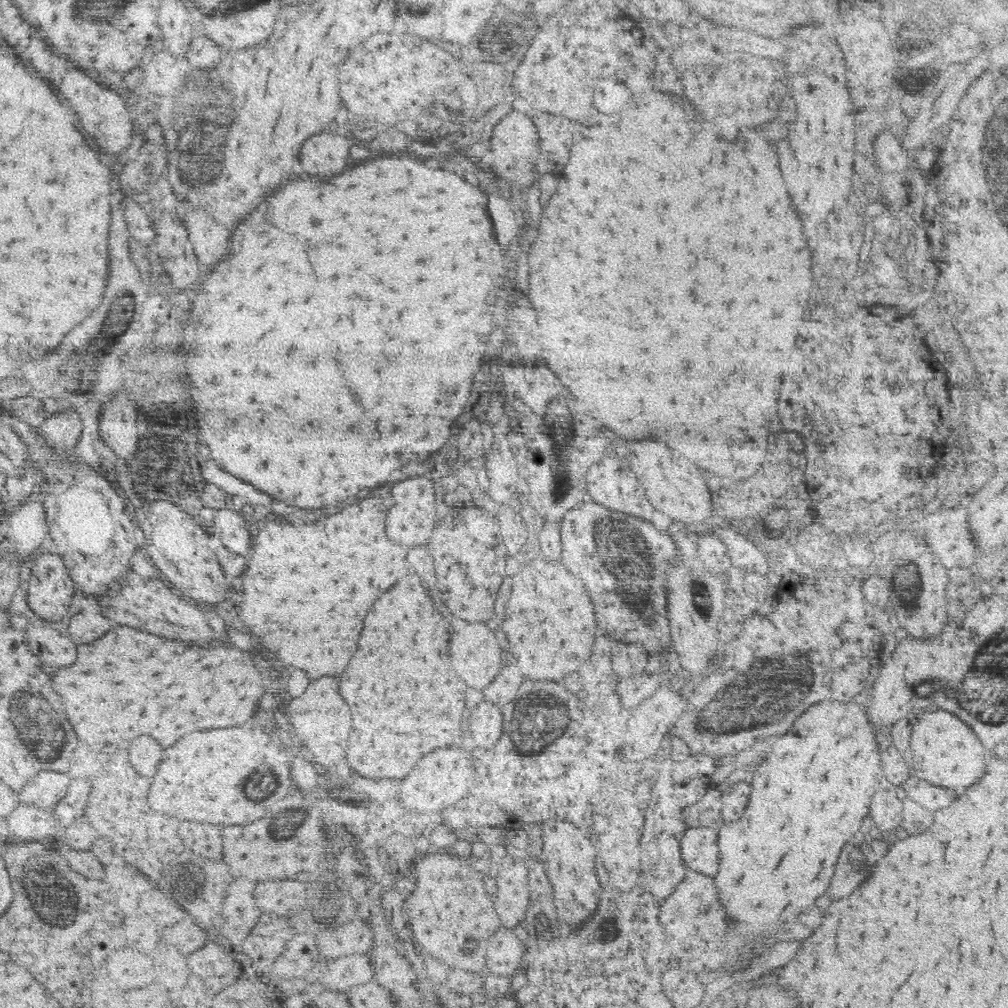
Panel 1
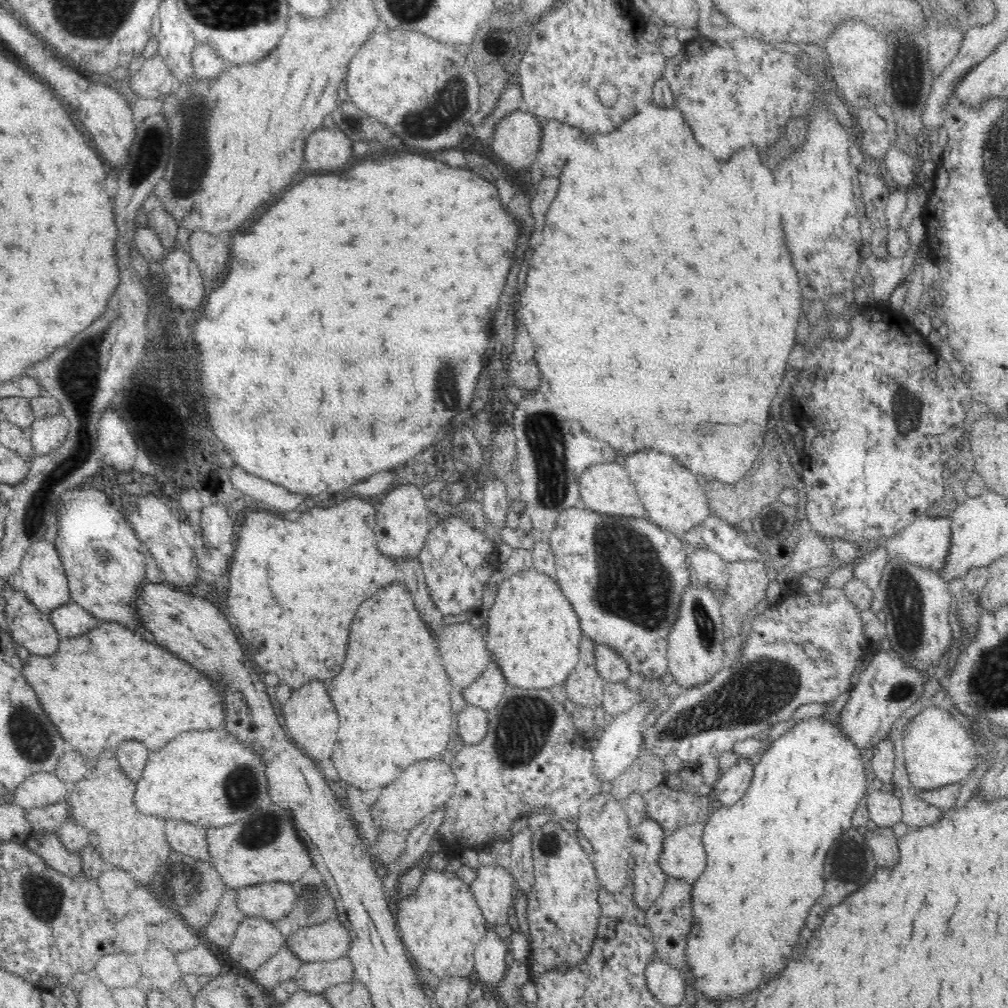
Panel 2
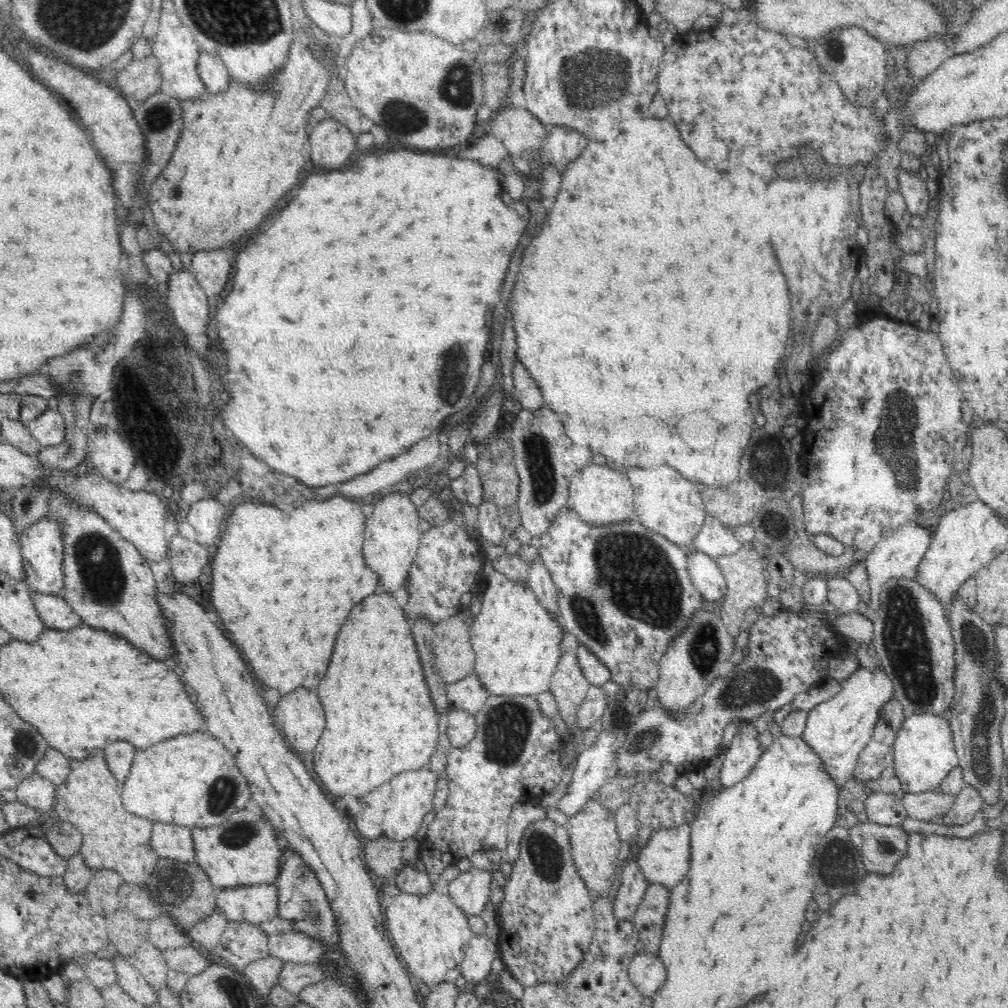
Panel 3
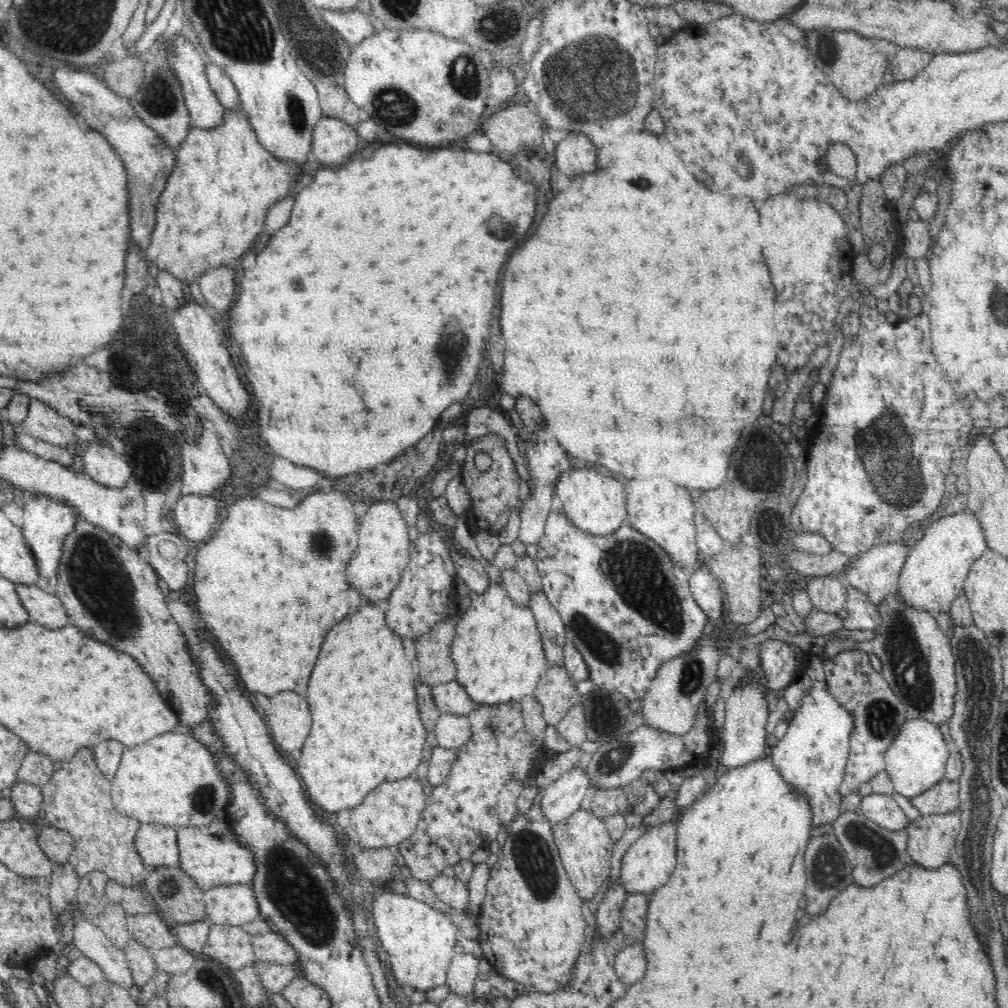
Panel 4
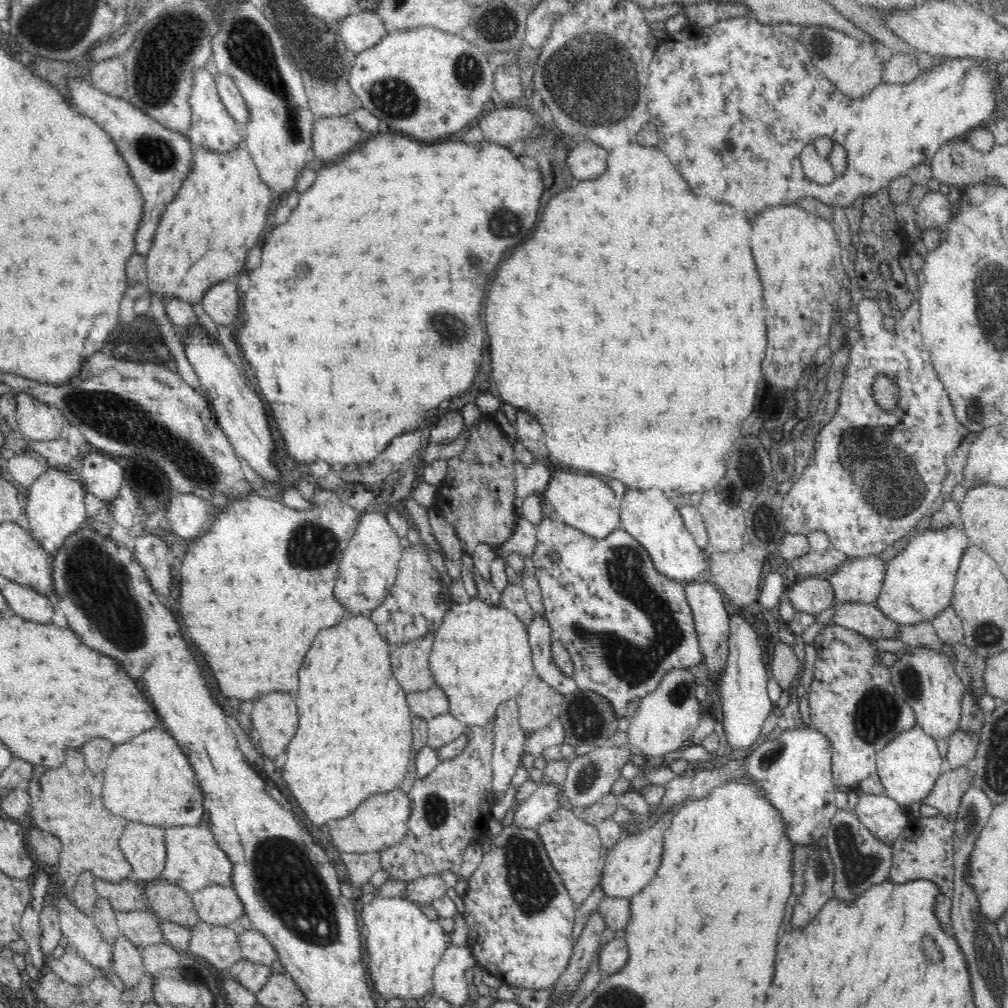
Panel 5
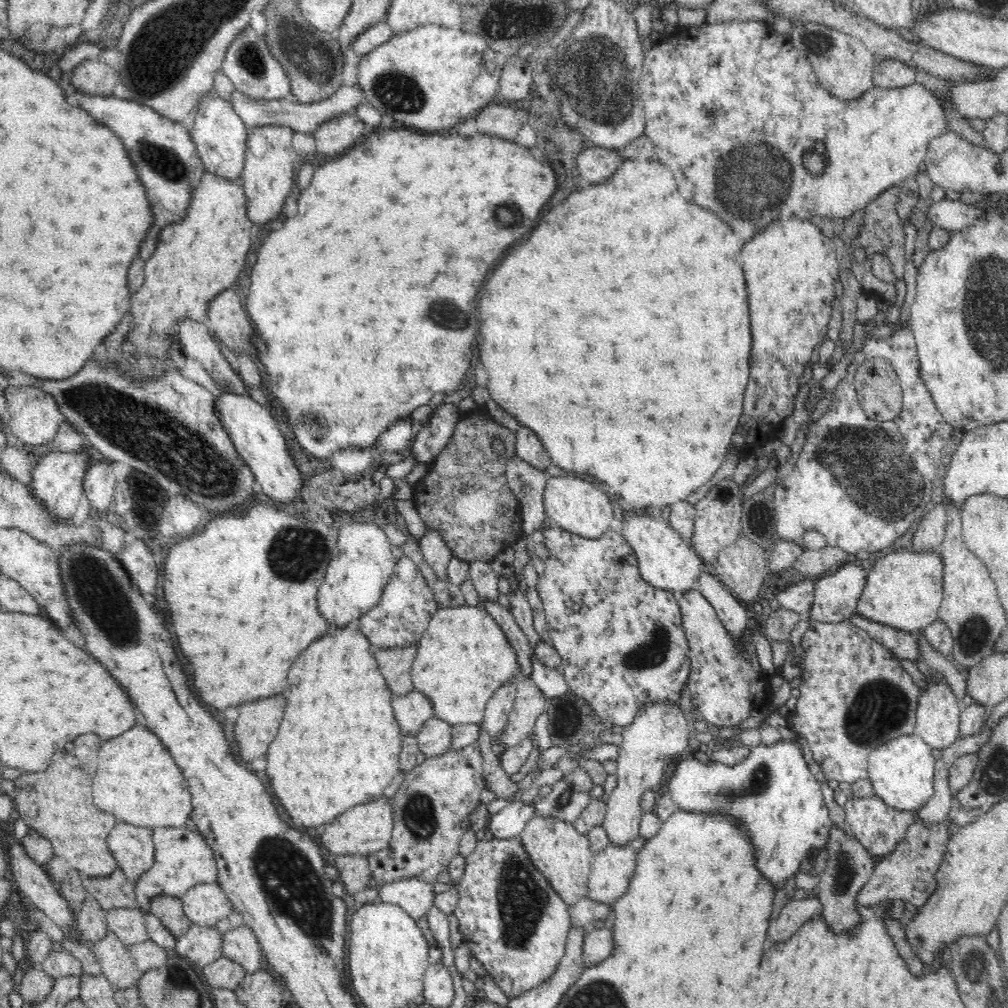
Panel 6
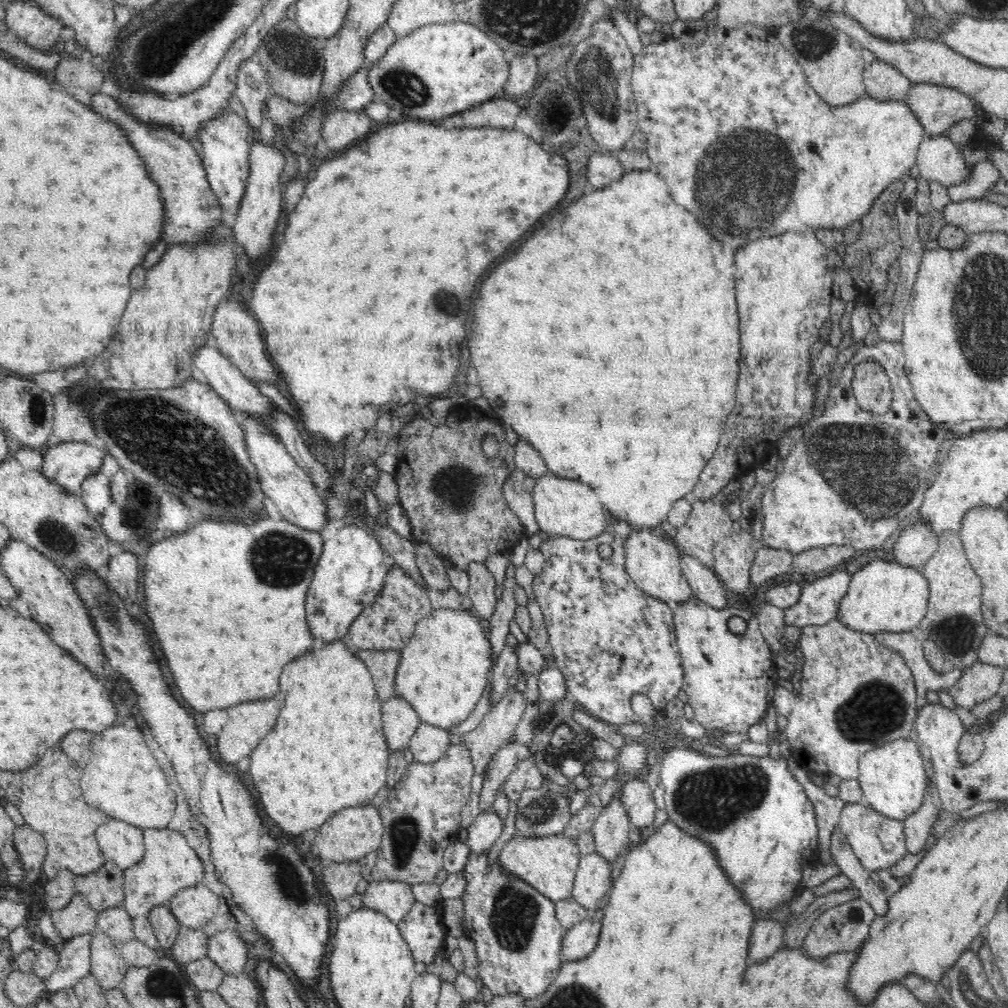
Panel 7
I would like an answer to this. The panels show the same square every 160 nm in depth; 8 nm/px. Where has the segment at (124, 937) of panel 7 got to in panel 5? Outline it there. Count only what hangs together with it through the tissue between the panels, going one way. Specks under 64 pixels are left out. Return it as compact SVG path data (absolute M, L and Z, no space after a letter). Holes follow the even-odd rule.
M149 909L116 911L116 922L120 934L132 941L139 949L165 943L164 933L160 929L160 920Z

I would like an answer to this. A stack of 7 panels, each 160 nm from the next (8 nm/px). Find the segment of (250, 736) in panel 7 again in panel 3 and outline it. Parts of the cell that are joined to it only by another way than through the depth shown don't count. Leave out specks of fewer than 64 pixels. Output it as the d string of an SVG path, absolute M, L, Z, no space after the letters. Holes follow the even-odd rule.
M294 690L280 698L280 708L275 708L273 723L292 750L312 752L322 736L326 716L316 692Z

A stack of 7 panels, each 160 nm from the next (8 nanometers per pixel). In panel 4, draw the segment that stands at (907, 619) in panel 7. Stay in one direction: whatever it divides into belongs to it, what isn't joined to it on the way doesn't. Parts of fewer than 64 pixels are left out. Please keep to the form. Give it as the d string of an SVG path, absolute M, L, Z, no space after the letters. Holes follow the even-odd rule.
M965 508L958 514L945 514L931 523L918 543L910 547L910 554L897 580L897 594L913 609L933 614L948 613L950 604L964 588L972 562L976 562L988 549L980 521L972 511Z

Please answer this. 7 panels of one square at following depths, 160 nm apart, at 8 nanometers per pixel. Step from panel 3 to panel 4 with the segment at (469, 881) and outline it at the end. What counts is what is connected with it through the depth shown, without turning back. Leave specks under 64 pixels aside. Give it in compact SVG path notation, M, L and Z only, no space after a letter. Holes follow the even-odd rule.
M458 873L454 876L442 874L430 882L431 888L436 896L445 902L453 911L463 911L470 904L470 889L468 882L462 881Z

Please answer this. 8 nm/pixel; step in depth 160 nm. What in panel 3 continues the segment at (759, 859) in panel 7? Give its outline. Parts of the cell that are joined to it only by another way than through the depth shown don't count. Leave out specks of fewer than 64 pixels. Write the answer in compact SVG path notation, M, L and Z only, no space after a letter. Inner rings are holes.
M860 666L841 685L836 696L808 712L806 729L800 736L814 749L814 753L820 755L826 771L840 789L853 777L860 752L872 738L879 722L881 709L888 701L895 699L892 679L886 675L882 666L875 670Z

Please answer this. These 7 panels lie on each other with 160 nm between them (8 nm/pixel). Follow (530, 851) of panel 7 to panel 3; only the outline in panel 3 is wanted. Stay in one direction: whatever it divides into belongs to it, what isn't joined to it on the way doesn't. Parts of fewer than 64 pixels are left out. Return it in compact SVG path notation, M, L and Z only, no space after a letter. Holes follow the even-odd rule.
M598 800L588 801L576 814L569 817L566 826L571 845L572 861L578 869L578 875L584 879L586 888L593 896L606 895L609 887L617 884L620 874L614 875L615 866L621 862L618 854L621 839L617 834L614 812L604 808Z

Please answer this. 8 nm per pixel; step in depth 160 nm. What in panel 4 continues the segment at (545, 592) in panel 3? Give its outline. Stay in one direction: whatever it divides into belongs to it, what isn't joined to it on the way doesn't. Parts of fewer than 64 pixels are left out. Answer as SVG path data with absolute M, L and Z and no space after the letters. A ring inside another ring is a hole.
M540 590L531 594L529 598L529 607L536 617L538 631L544 647L547 664L562 665L564 660L564 644L566 640L566 631L560 613L548 602L544 591Z

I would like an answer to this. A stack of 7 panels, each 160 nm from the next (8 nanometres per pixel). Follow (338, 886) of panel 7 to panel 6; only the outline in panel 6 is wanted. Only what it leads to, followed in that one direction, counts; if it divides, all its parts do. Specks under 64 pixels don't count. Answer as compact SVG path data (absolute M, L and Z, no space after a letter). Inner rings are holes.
M336 855L334 864L340 871L338 877L351 895L363 890L370 880L370 867L366 855Z

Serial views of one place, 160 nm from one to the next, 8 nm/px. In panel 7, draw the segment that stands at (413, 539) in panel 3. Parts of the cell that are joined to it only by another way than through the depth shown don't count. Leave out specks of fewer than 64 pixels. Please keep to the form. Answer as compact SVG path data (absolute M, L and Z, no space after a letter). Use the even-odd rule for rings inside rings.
M330 519L322 527L320 535L324 540L324 546L322 546L322 554L320 554L318 564L314 568L312 582L310 582L308 592L306 592L306 614L308 614L306 620L308 620L312 637L322 638L324 644L328 644L341 639L348 633L352 621L356 620L364 608L376 600L389 567L384 563L385 551L370 529L364 530L364 528L350 522L344 528L338 528Z

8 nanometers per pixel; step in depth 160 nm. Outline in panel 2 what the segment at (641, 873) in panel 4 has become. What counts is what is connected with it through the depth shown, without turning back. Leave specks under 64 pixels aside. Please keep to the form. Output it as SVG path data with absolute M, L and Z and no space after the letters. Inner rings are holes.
M701 818L690 824L667 829L660 867L664 874L694 882L706 868L706 852L702 843L704 822Z

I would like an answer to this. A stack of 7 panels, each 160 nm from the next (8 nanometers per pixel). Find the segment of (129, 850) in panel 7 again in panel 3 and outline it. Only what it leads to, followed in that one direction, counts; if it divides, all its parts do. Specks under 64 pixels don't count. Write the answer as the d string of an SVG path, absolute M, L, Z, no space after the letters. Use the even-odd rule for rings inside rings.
M154 824L152 848L162 860L172 859L180 862L196 861L192 830L172 824Z

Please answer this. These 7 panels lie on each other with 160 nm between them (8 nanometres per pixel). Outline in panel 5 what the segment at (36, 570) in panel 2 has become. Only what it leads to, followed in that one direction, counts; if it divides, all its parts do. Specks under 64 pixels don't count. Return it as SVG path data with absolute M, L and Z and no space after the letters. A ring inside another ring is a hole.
M56 464L56 467L47 467L46 472L27 488L24 505L25 515L28 518L28 530L32 538L48 553L55 556L62 548L66 538L83 526L86 519L84 505L84 482L80 474L69 471L68 465Z

